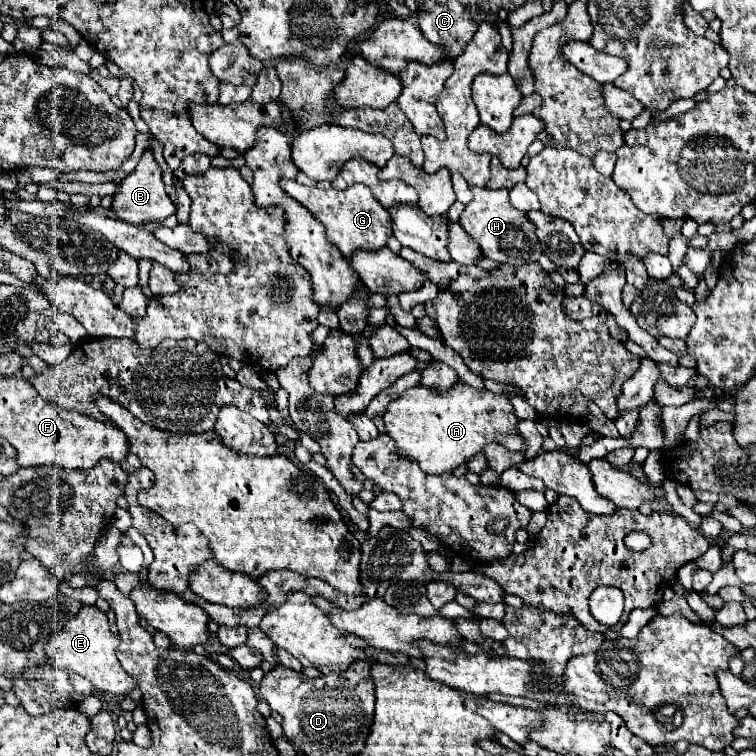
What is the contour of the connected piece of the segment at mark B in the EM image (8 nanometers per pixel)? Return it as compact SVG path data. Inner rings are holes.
M145 151L143 157L141 157L141 161L137 163L137 167L133 169L133 173L119 183L117 193L113 197L111 211L119 219L129 221L133 225L151 223L151 221L157 221L157 219L163 221L163 219L167 219L167 217L171 217L175 213L175 205L173 205L173 201L169 199L169 195L165 191L165 183L163 183L163 177L161 177L161 169L159 169L157 161L153 159L153 153L151 151Z

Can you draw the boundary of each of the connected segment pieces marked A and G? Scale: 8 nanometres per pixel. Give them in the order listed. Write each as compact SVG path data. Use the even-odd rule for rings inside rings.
M459 381L447 393L433 393L423 385L407 389L395 399L385 415L385 433L395 441L397 455L415 461L425 475L451 473L471 455L479 453L485 443L501 443L511 451L523 449L523 439L517 433L517 417L505 395L495 395L487 389L479 391Z
M283 179L281 187L287 195L297 199L325 225L327 237L331 239L331 243L335 243L339 247L339 251L343 253L345 259L351 259L351 255L359 249L379 251L379 249L387 247L387 241L393 237L389 211L379 201L375 201L375 197L371 195L371 191L365 185L353 185L353 187L347 187L345 191L337 191L337 189L325 191L319 187L305 187L305 185L299 185L297 181Z

